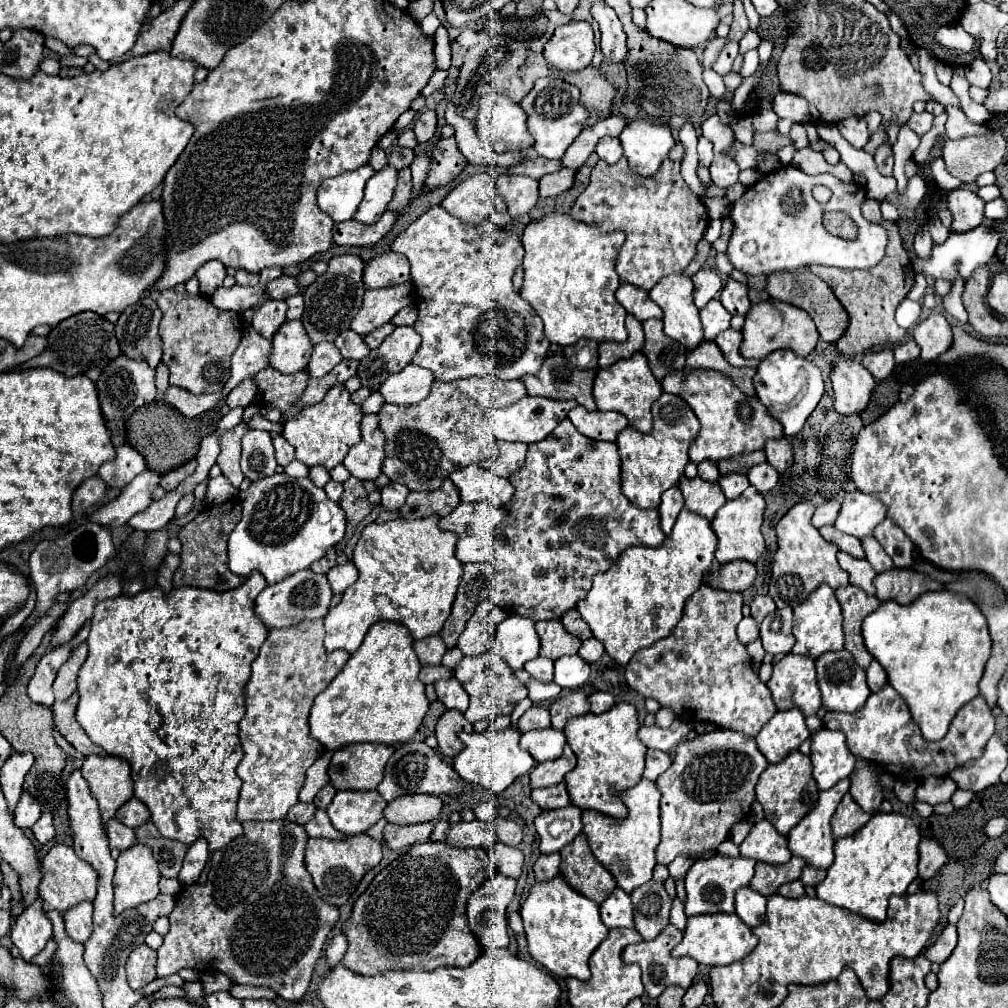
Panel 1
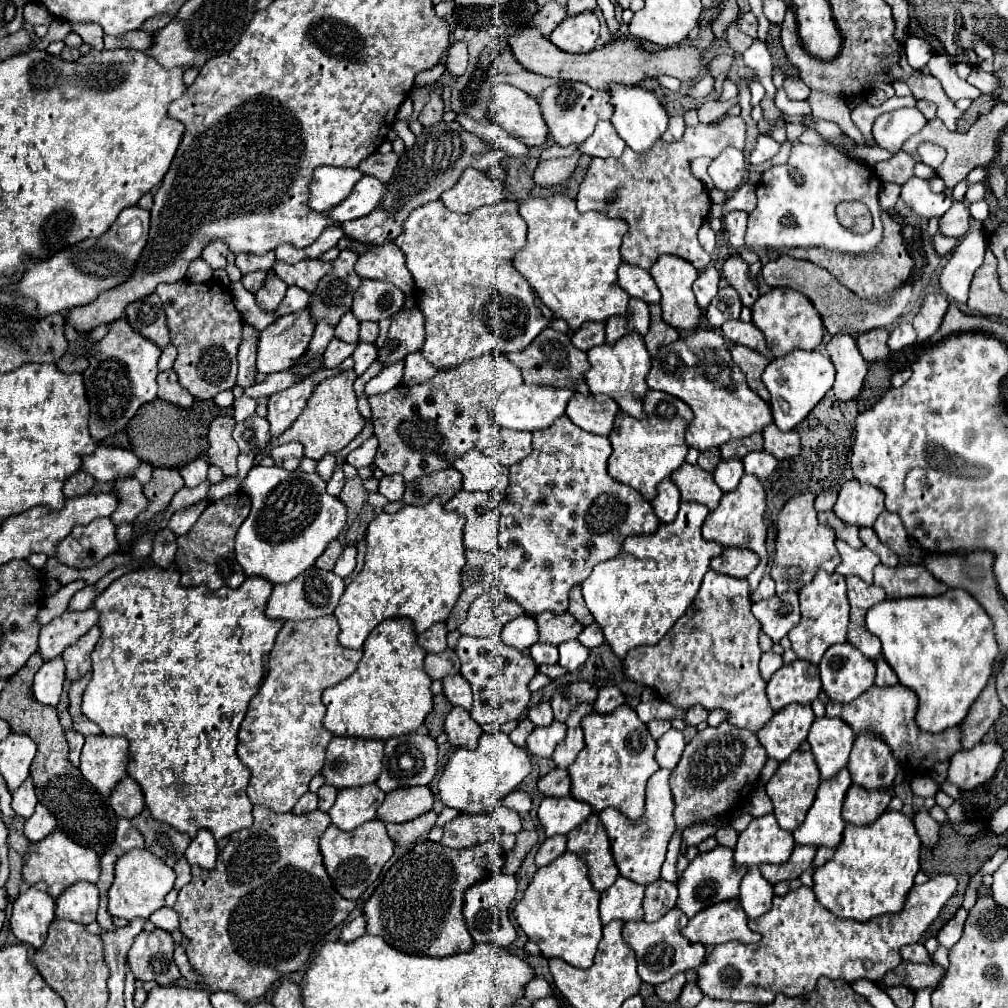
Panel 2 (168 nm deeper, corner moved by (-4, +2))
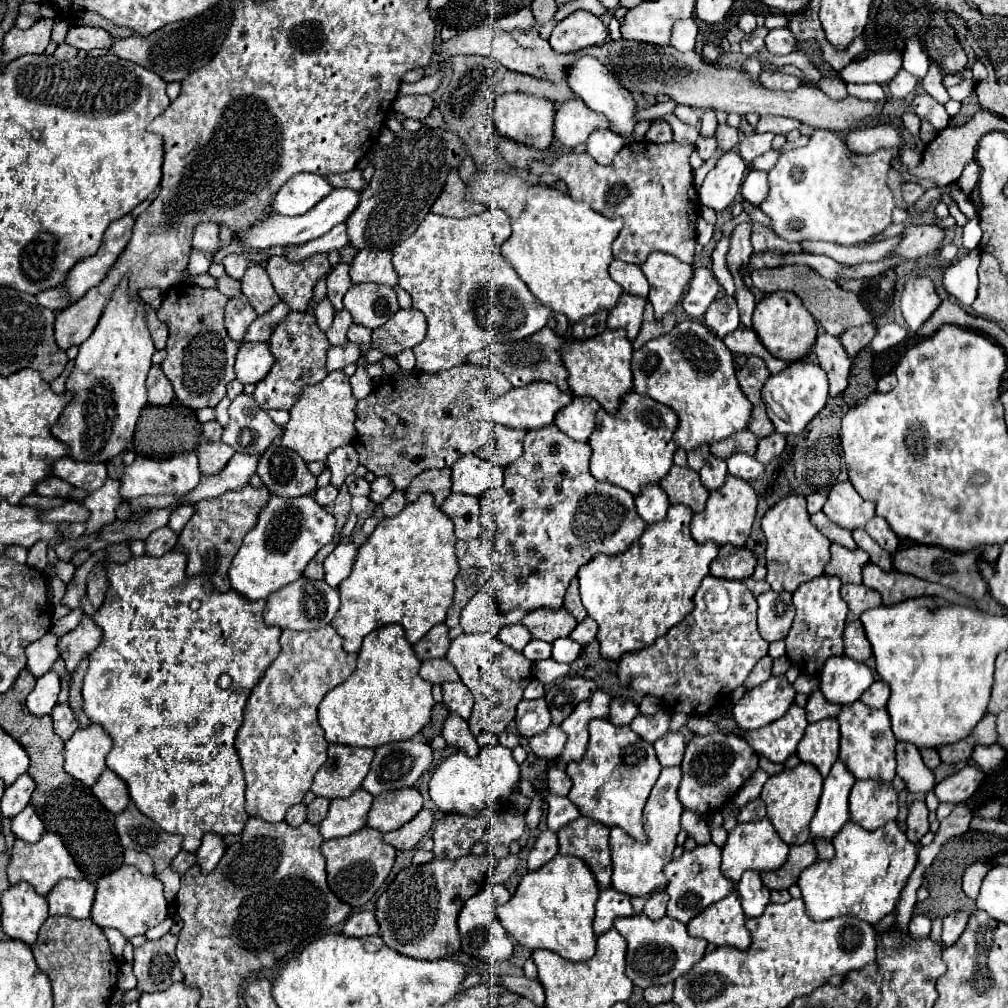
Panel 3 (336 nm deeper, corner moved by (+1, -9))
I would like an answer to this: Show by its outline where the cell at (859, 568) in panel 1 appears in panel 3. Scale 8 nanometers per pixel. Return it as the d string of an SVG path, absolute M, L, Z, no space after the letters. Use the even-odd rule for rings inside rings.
M832 544L830 552L832 552L832 560L826 566L824 574L840 578L840 582L844 582L844 584L846 582L860 584L862 582L862 568L870 562L870 556L860 548L848 550L840 544Z

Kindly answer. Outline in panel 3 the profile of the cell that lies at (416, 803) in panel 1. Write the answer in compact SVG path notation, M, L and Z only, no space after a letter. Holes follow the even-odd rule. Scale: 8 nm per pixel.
M416 788L384 792L374 798L368 812L368 826L378 832L392 832L408 824L422 810L422 796Z

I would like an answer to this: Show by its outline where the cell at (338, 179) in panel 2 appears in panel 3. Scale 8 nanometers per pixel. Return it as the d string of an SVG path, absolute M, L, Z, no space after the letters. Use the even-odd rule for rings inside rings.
M300 174L280 188L272 210L284 216L300 216L316 206L330 192L332 184L328 184L328 178L320 174Z

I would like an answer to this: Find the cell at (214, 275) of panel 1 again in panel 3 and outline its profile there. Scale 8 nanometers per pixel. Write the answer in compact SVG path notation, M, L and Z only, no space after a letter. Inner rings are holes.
M200 224L194 232L194 248L212 256L220 250L220 236L218 236L220 228L216 224Z

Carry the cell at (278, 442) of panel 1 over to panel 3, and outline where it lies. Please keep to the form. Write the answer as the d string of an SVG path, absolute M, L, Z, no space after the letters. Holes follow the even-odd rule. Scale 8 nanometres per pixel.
M270 446L258 464L258 476L266 488L278 496L302 496L316 488L316 478L306 468L306 462L284 446Z

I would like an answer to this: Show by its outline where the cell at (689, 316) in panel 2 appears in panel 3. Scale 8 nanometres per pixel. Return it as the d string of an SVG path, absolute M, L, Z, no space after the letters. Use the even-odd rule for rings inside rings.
M652 252L642 264L642 272L650 284L648 300L654 306L656 320L662 320L680 304L680 298L692 280L694 268L672 258L670 254Z

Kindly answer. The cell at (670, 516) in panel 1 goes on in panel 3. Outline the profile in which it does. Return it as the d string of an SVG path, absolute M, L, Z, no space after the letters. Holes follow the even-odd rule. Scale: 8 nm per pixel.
M648 484L646 488L642 488L642 494L636 498L636 510L646 524L656 524L664 520L668 508L670 502L666 498L666 492L658 484Z

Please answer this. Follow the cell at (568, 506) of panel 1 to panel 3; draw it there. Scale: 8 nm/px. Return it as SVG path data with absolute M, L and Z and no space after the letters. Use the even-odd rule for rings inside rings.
M554 424L544 426L540 430L528 430L526 438L524 438L524 454L514 464L504 468L504 486L502 486L502 490L500 492L498 490L490 490L490 492L486 492L484 496L480 496L480 499L478 499L480 522L482 522L482 538L478 538L478 540L484 542L484 546L490 548L492 556L494 556L494 576L492 576L492 580L488 580L487 586L492 586L496 590L496 596L500 600L500 608L504 608L504 610L524 608L524 612L532 612L536 608L552 608L552 610L560 608L562 606L562 598L564 598L564 594L568 590L568 584L576 578L578 570L584 564L588 564L588 560L592 560L592 556L596 556L596 554L612 556L612 554L624 552L646 530L644 520L638 516L638 512L634 508L634 496L630 492L626 492L620 486L604 484L604 482L598 482L596 478L592 478L592 474L590 474L590 456L592 454L590 454L590 444L588 442L578 442L578 440L568 438Z

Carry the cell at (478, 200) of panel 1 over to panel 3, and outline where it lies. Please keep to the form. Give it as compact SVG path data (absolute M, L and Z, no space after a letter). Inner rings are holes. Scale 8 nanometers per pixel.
M450 170L446 186L444 186L442 194L438 196L438 200L434 202L432 212L450 216L450 218L468 218L468 216L488 210L488 206L482 202L470 202L466 198L466 194L468 194L468 190L466 190L466 184L460 180L458 170Z

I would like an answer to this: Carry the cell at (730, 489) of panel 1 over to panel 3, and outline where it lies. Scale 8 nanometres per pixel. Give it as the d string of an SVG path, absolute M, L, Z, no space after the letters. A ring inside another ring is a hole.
M710 456L704 464L704 468L700 470L700 480L702 484L708 488L708 490L716 490L724 484L728 476L728 468L726 468L726 462L720 460L720 458L714 458Z

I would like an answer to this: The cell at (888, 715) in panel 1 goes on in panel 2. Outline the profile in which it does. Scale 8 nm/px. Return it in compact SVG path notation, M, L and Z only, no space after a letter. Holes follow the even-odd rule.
M901 685L895 687L869 687L865 693L861 693L861 697L857 697L851 703L837 703L837 701L829 701L825 705L827 715L829 717L839 717L845 723L849 723L849 727L853 729L853 733L861 733L865 729L875 731L879 737L883 737L887 741L887 745L893 749L893 755L899 759L901 765L909 763L911 765L919 765L923 769L931 769L935 763L939 761L947 761L951 759L957 751L961 751L961 731L959 727L951 727L943 733L923 733L921 729L917 729L917 723L913 721L913 713L917 709L917 697L913 691L903 689Z

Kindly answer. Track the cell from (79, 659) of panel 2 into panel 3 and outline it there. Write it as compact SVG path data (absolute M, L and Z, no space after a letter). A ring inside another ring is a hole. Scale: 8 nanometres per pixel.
M84 616L82 624L72 632L64 634L58 642L58 650L66 664L66 670L72 674L78 668L80 660L84 656L90 656L90 652L98 648L100 640L102 640L100 628L96 628L96 624L88 616Z

